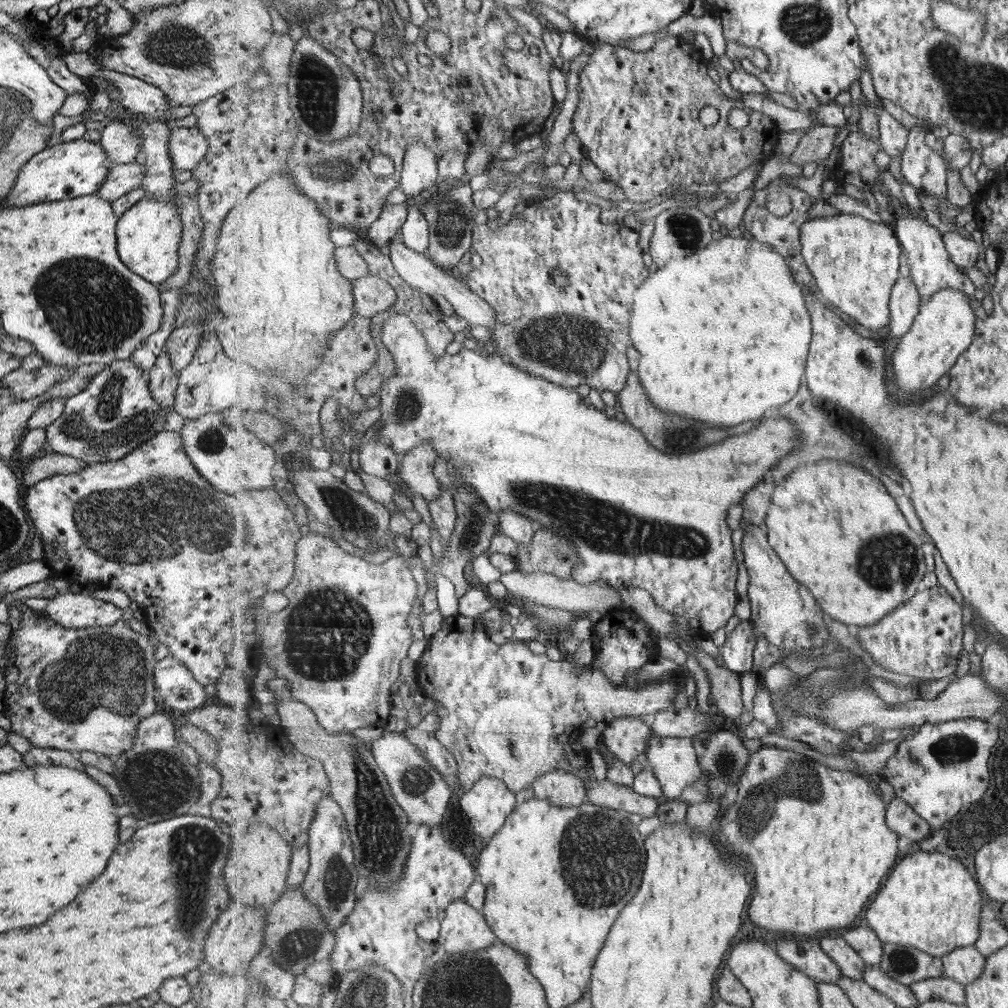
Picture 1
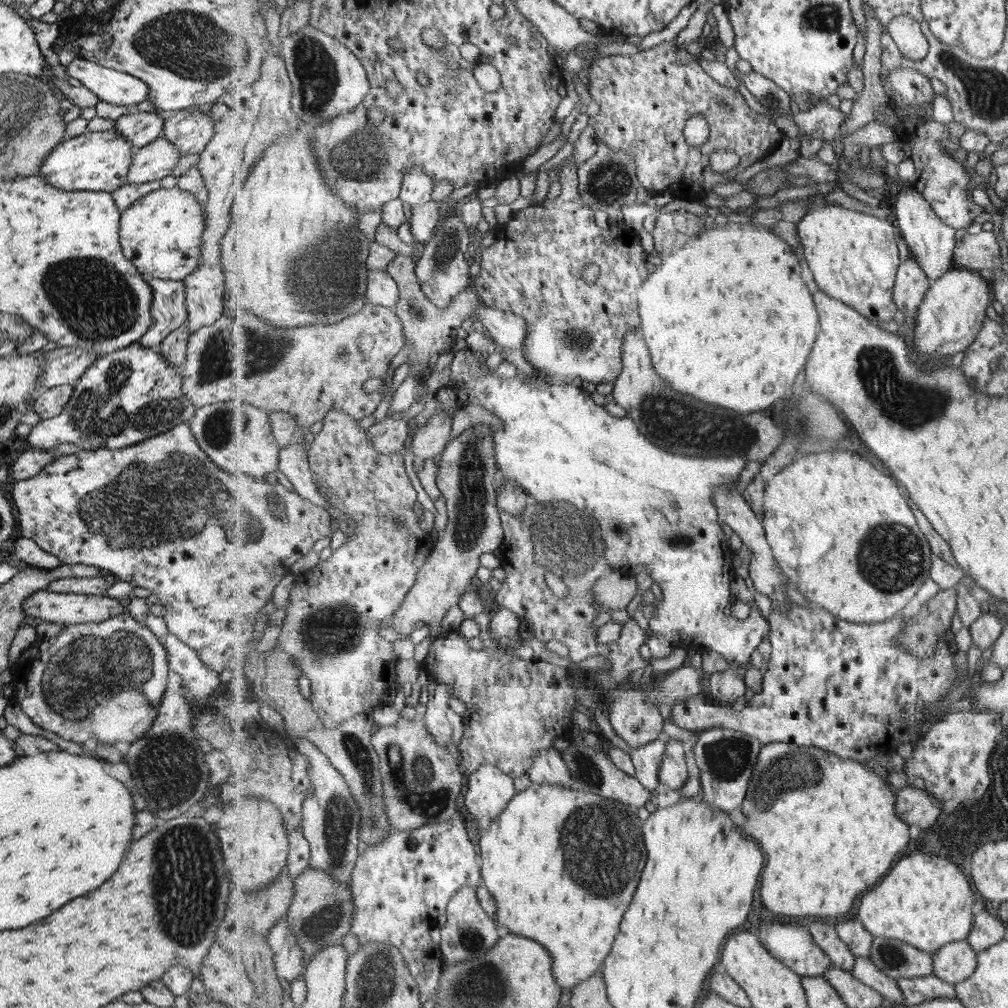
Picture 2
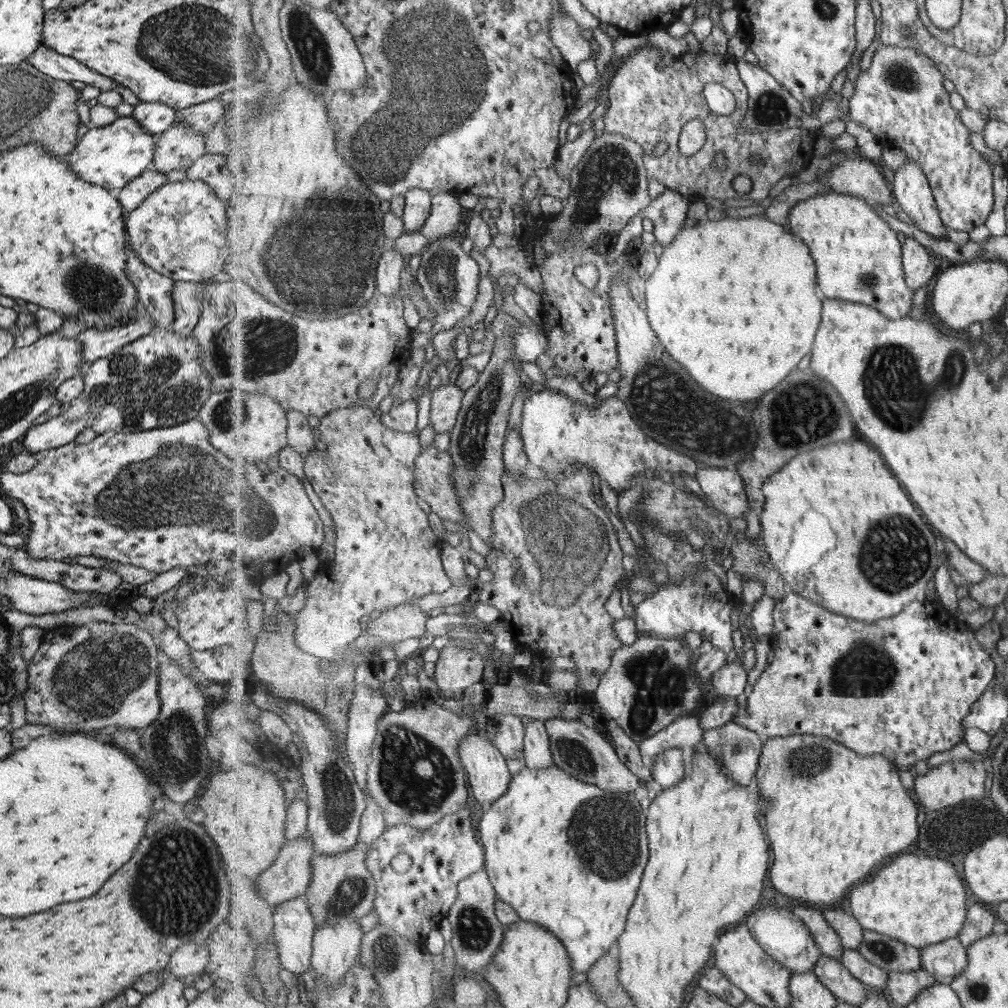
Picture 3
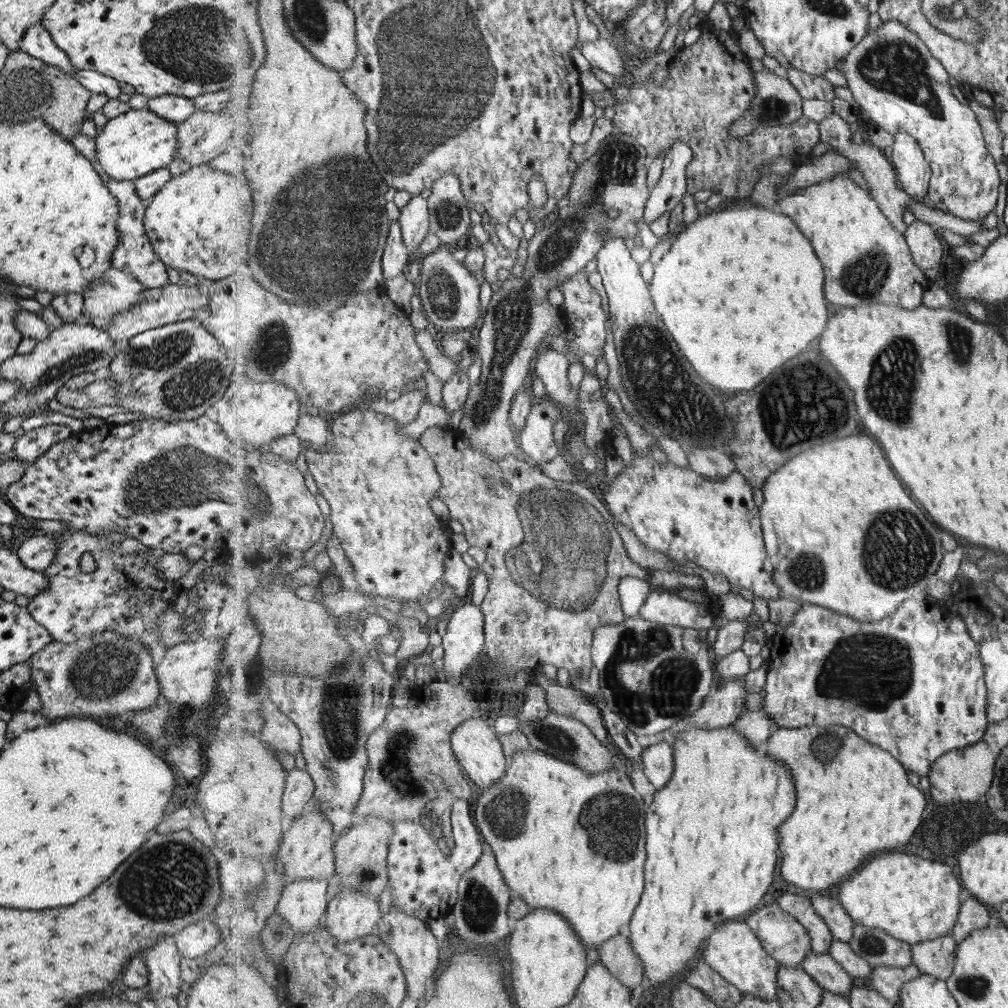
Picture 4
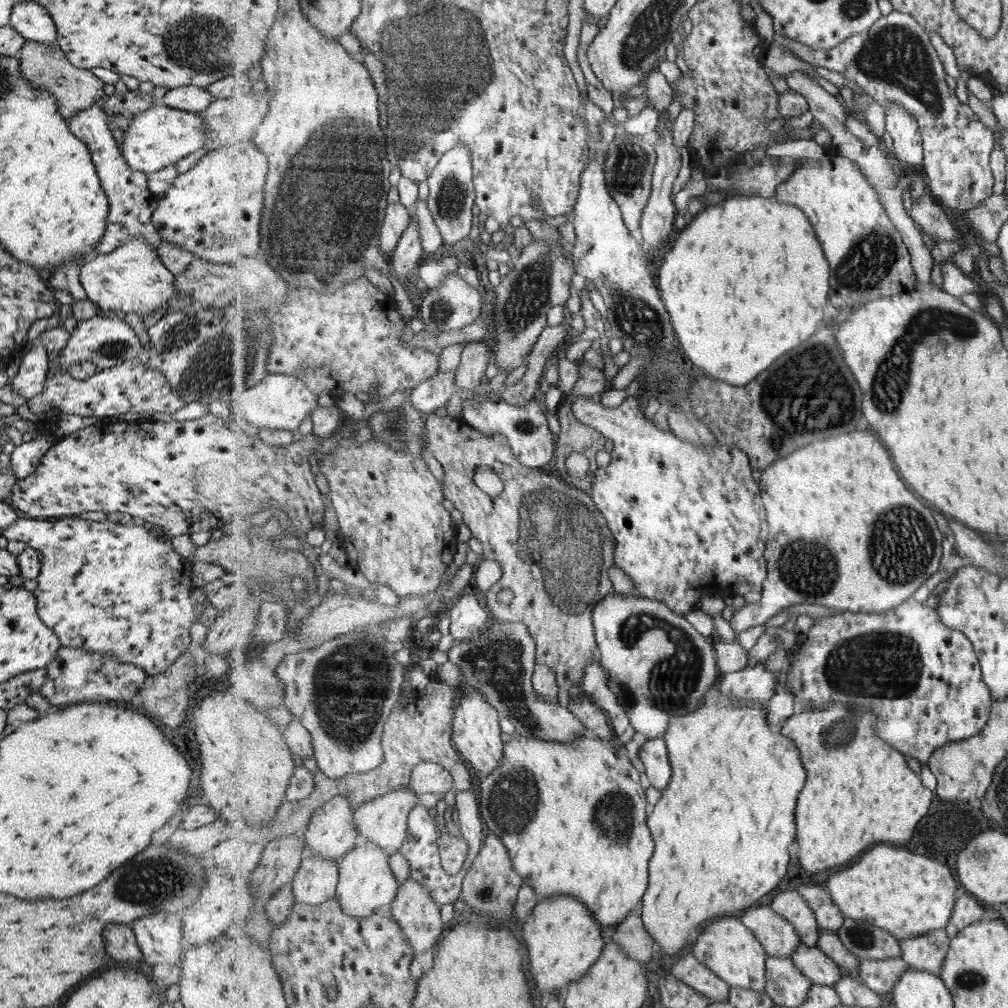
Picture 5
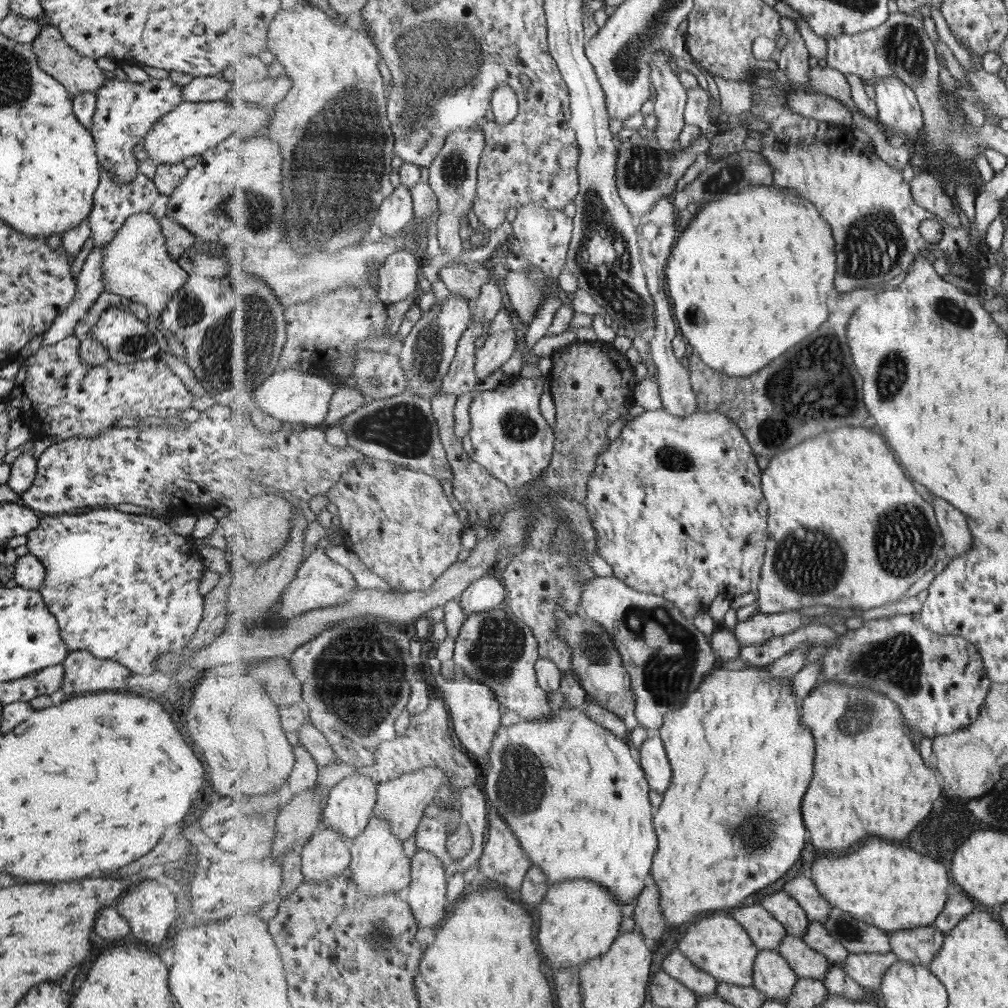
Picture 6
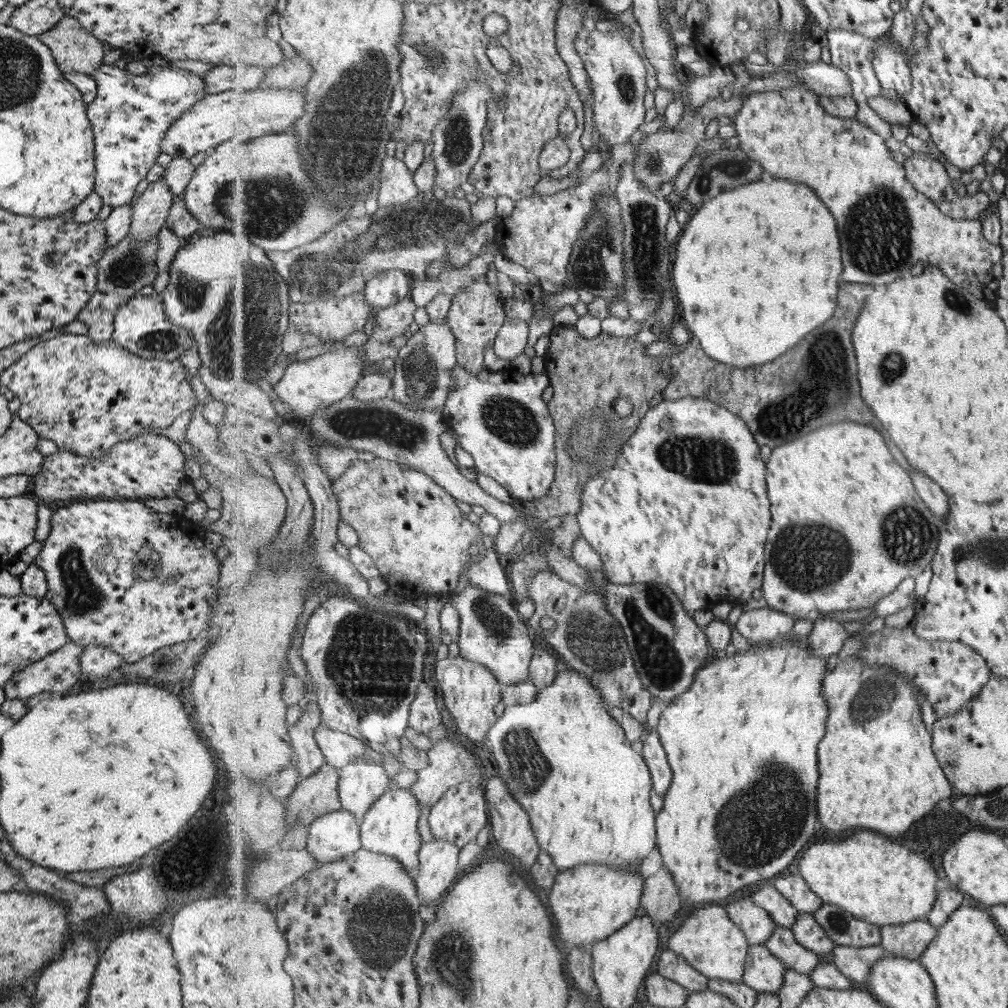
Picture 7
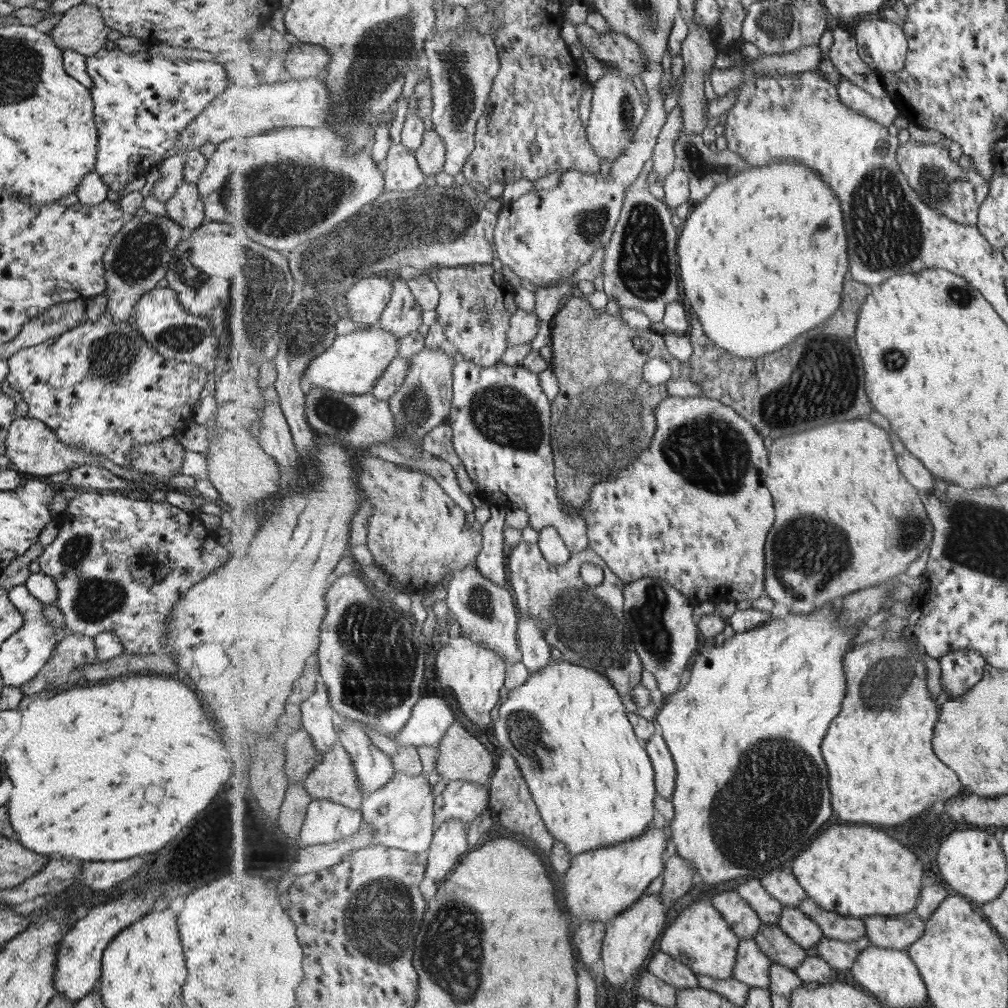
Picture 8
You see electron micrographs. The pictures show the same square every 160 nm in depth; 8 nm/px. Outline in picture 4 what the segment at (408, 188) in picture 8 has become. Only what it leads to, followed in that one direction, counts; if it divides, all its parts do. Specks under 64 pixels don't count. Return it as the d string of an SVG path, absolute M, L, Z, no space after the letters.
M393 219L391 221L388 244L385 247L384 257L382 258L384 275L387 279L395 278L401 273L406 272L406 267L409 263L409 254L410 252L403 240L400 219Z

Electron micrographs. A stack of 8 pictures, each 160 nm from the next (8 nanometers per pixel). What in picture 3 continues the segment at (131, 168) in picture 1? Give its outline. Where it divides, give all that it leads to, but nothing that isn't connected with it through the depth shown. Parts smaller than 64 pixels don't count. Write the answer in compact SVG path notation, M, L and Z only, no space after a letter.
M169 125L156 137L151 169L167 173L170 170L187 170L194 160L206 152L210 134L201 134L189 127Z

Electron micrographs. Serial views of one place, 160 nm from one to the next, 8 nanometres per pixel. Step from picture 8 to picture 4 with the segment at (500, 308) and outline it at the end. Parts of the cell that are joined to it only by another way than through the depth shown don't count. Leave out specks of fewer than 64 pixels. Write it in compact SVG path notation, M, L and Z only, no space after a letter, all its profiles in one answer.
M420 384L417 391L401 395L398 400L389 402L387 398L377 397L369 399L370 409L385 414L401 425L407 425L419 416L419 408L423 404L429 404L427 394Z

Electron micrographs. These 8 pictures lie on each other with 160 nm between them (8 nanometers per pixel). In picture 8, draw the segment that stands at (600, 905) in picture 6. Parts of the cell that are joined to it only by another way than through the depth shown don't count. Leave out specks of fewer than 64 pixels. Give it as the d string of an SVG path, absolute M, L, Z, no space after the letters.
M655 822L640 836L610 847L589 850L588 853L573 858L571 869L563 878L563 898L565 908L579 922L603 922L608 924L620 916L624 910L631 909L641 900L645 890L659 878L665 869L663 856L667 850L667 840L671 832L666 822L659 828Z

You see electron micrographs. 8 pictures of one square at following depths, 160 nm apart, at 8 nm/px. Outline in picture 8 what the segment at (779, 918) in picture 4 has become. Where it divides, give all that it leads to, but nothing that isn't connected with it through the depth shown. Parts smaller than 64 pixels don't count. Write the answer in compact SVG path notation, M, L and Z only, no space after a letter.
M737 890L714 894L711 902L721 911L739 939L755 938L764 925L760 914L738 894Z

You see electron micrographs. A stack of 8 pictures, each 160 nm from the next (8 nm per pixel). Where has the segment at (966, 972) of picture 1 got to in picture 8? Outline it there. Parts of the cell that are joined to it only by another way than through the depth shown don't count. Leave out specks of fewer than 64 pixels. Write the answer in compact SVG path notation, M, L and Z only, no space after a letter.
M916 911L901 916L883 915L863 918L867 927L867 937L879 948L907 951L914 943L925 936L926 921Z

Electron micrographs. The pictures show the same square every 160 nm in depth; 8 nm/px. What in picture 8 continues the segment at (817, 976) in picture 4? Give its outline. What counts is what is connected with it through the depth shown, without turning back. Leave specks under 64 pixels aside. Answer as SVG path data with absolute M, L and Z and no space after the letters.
M765 923L755 939L773 963L785 965L790 969L797 968L811 952L789 937L778 924Z

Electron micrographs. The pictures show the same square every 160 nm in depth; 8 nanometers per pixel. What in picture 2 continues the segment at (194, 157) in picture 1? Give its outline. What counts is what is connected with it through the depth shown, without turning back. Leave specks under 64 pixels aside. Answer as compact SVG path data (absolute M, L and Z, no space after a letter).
M181 109L165 115L160 134L172 142L182 156L200 153L213 134L211 114L197 109Z

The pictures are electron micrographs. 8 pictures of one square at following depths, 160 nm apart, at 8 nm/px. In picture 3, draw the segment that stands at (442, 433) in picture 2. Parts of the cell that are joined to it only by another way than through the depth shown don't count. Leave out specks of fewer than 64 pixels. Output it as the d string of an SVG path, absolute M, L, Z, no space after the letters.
M455 384L440 385L432 393L430 404L430 422L435 434L451 432L458 422L464 391Z

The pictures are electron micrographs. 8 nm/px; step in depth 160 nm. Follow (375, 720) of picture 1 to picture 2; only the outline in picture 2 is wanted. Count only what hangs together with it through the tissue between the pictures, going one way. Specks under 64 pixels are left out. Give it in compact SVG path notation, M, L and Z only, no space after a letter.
M332 409L328 414L327 417L323 421L324 426L322 429L310 440L307 442L309 446L309 461L310 466L312 467L313 471L316 471L317 474L320 475L320 485L324 486L322 488L322 491L324 491L325 494L328 494L328 497L330 498L330 502L332 502L332 506L335 508L338 508L340 511L345 513L346 515L349 515L350 519L353 521L353 525L349 528L349 534L350 537L345 540L345 542L336 549L332 555L325 560L319 560L318 563L310 570L305 571L303 573L300 573L300 575L297 576L296 582L294 583L293 588L289 592L289 606L287 608L287 618L285 618L285 626L283 626L283 634L281 634L281 638L279 638L279 646L286 652L289 653L290 656L293 657L293 662L297 664L297 668L300 668L302 670L303 676L305 676L310 681L311 686L311 697L309 697L309 700L316 706L316 711L321 714L321 718L323 721L325 721L325 724L329 726L330 729L335 730L335 728L339 728L341 726L344 728L345 722L351 718L369 718L371 712L373 709L377 710L377 708L385 708L385 706L390 705L391 696L393 695L394 689L396 688L398 683L398 670L396 669L399 664L399 658L395 656L395 650L393 650L393 643L390 643L387 640L384 640L379 636L379 630L381 628L386 628L389 618L394 618L393 614L399 610L399 606L403 604L403 600L405 600L409 594L409 591L417 584L418 574L419 570L421 570L421 567L426 565L427 560L429 560L431 550L433 550L433 544L437 541L435 537L431 537L429 532L425 532L421 526L419 526L419 518L417 518L417 514L413 512L413 506L415 506L415 502L417 502L417 490L413 488L413 482L411 482L411 478L409 478L409 474L407 474L407 470L405 470L405 462L403 462L403 452L397 452L397 454L393 455L385 455L381 454L381 452L377 452L376 447L373 446L371 442L369 442L369 435L368 431L361 426L361 422L359 420L356 420L353 418L352 415L346 414L344 411L337 411Z

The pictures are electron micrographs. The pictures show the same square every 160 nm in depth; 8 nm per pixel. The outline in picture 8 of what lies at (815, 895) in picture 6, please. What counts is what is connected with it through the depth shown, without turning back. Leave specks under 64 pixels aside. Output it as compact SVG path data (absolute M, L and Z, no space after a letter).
M777 870L767 874L761 882L767 892L785 906L798 907L803 900L809 898L793 873L787 874L787 872Z

